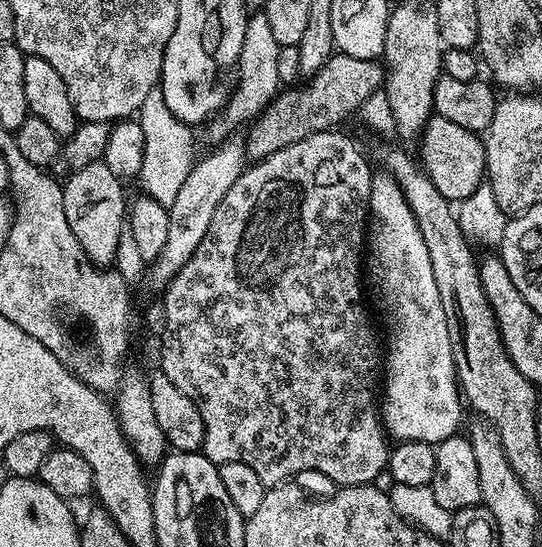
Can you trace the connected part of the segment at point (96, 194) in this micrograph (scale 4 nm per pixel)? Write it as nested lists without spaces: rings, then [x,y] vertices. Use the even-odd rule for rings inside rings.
[[[102,161],[86,165],[86,169],[72,171],[63,180],[62,186],[64,196],[62,197],[62,209],[66,209],[66,221],[70,221],[70,229],[74,237],[78,237],[78,243],[82,245],[85,253],[92,258],[97,267],[107,268],[115,264],[116,254],[118,253],[119,239],[126,232],[126,199],[124,203],[125,184]]]

